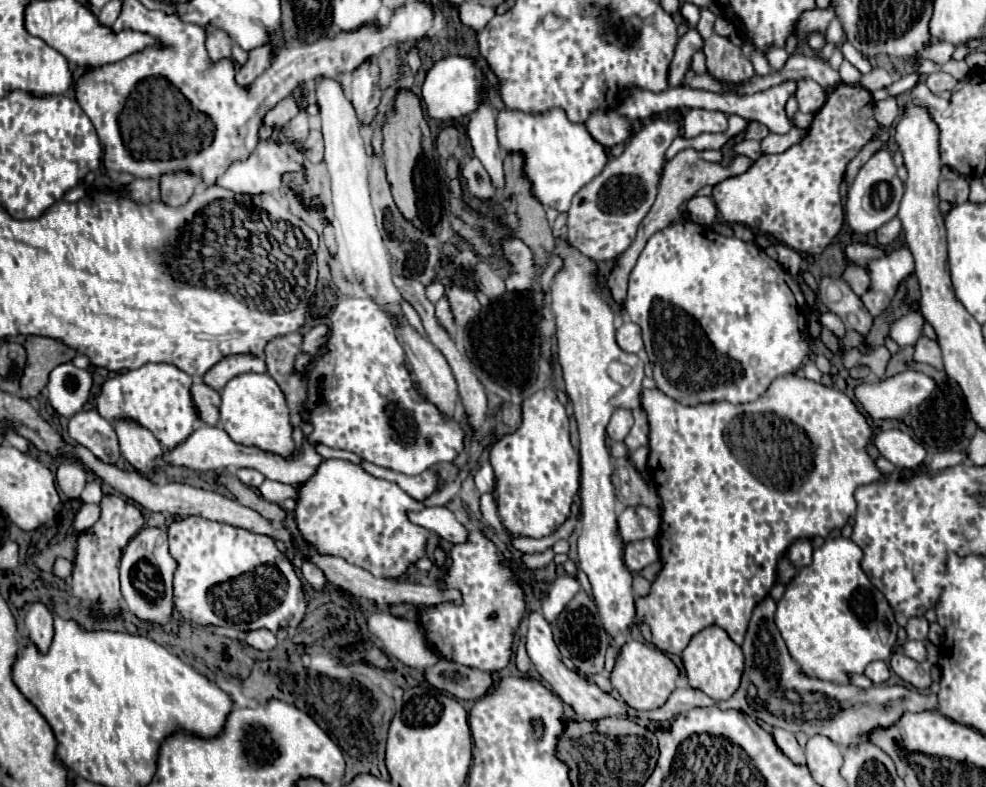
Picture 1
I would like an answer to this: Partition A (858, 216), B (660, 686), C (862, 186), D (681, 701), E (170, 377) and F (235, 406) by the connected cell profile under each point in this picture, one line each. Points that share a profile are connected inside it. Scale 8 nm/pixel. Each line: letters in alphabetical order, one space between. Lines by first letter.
A C
B
D
E
F

